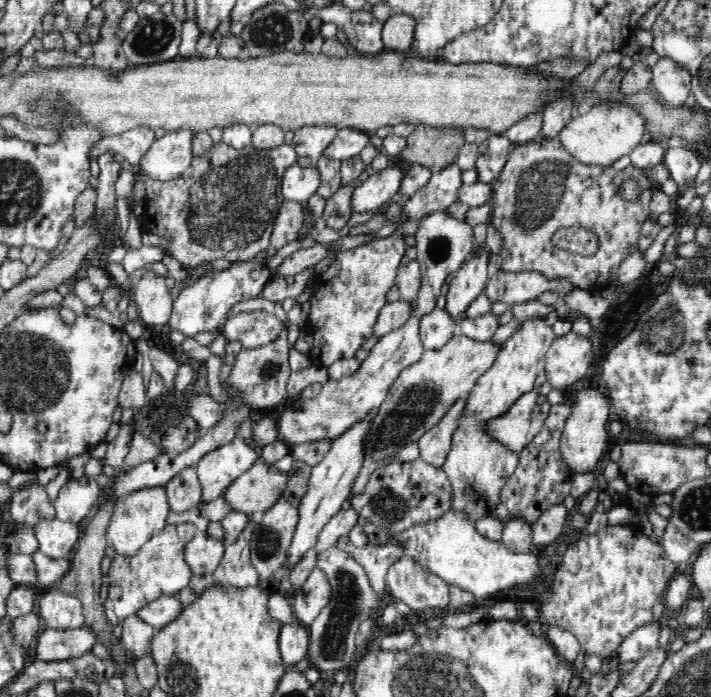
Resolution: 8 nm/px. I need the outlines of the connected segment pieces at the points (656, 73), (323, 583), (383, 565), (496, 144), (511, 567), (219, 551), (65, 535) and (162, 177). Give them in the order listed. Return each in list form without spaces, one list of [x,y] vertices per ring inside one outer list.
[[[660,58],[651,70],[650,84],[658,96],[674,106],[682,106],[690,96],[691,81],[694,80],[689,71],[668,58]]]
[[[320,567],[314,568],[294,598],[290,598],[297,622],[308,627],[318,616],[321,608],[326,606],[329,590],[330,584],[325,572]]]
[[[347,535],[338,539],[336,547],[352,554],[352,557],[363,566],[372,587],[378,593],[388,595],[385,578],[387,569],[402,556],[402,549],[398,548],[398,545],[392,545],[389,539],[384,546],[366,545],[365,548],[361,548],[352,545]]]
[[[492,134],[477,146],[473,169],[476,171],[476,183],[490,184],[499,177],[514,147],[506,135]]]
[[[462,510],[446,511],[440,518],[428,523],[419,524],[399,532],[400,540],[408,542],[406,546],[406,556],[410,556],[422,568],[438,575],[442,580],[450,585],[458,585],[462,590],[471,592],[475,598],[486,598],[496,592],[512,590],[524,584],[536,584],[538,578],[542,576],[542,566],[540,566],[537,552],[516,554],[506,547],[502,541],[492,541],[480,535],[475,528],[475,524],[470,523],[468,514]]]
[[[197,531],[193,540],[185,546],[186,561],[192,567],[192,574],[210,577],[223,557],[226,545],[207,531]]]
[[[57,518],[40,522],[35,529],[39,551],[50,558],[72,557],[83,528],[78,523],[61,522]]]
[[[179,129],[156,139],[139,161],[144,176],[162,182],[178,178],[193,160],[193,138],[192,129]]]

